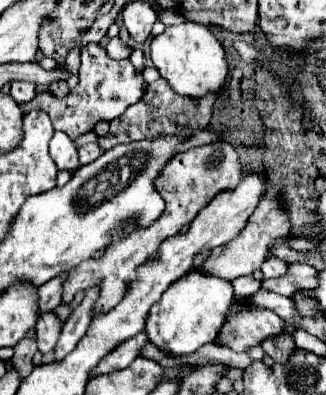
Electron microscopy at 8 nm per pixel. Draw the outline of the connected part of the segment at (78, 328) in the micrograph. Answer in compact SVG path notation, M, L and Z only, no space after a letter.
M100 284L88 288L84 292L84 300L68 316L68 320L66 320L66 324L62 328L60 340L58 340L58 344L54 348L56 360L62 360L70 350L74 350L74 346L78 344L82 334L86 334L90 318L92 318L92 312L94 312L94 304L98 300L98 294L100 294Z

